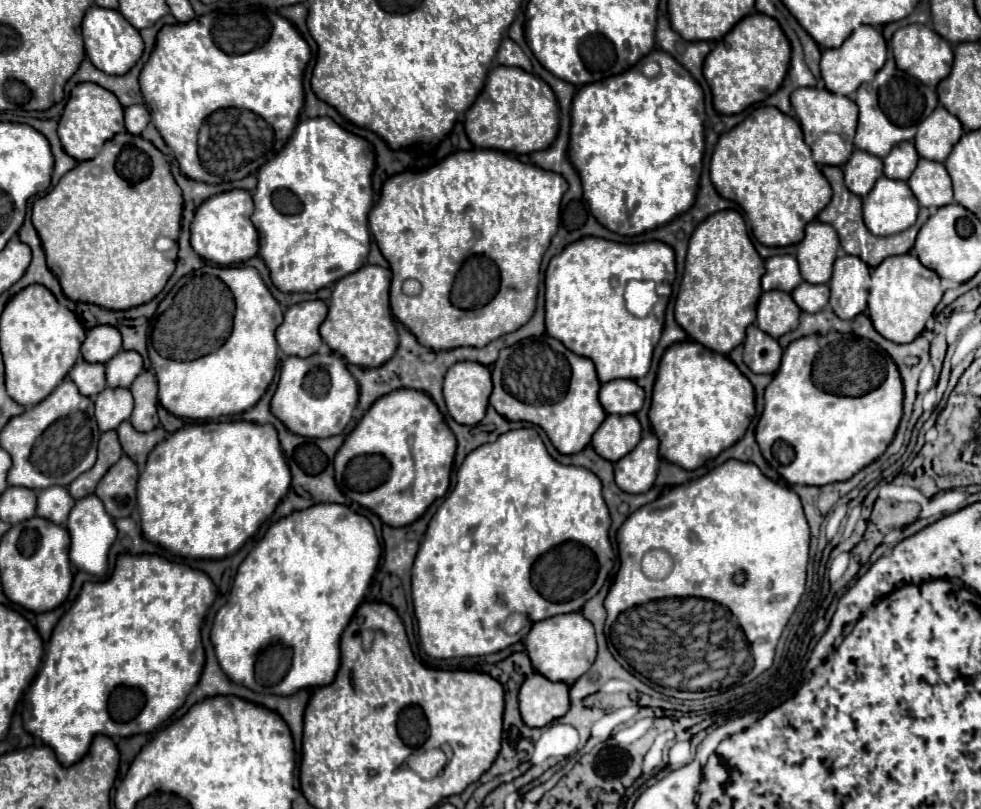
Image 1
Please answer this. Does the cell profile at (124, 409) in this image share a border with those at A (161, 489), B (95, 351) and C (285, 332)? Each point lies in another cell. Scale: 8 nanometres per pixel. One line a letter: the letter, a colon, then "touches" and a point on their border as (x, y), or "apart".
A: apart
B: apart
C: apart

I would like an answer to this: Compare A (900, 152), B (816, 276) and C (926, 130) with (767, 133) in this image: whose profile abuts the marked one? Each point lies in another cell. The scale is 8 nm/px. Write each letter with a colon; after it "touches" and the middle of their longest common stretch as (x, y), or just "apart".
A: apart
B: touches (804, 230)
C: apart

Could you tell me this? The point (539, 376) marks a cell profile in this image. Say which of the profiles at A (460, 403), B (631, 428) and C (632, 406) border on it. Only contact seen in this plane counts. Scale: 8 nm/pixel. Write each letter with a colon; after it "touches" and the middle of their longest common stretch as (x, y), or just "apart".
A: touches (492, 385)
B: touches (597, 429)
C: touches (599, 400)

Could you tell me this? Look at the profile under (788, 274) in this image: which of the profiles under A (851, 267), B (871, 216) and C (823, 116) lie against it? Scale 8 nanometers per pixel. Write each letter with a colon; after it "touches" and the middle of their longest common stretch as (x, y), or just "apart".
A: apart
B: apart
C: apart

